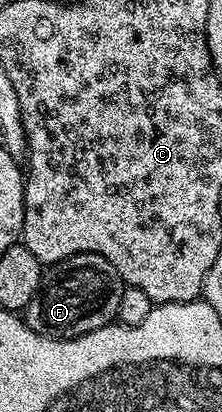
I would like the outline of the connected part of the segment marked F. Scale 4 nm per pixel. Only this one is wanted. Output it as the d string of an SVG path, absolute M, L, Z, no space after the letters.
M74 254L44 269L43 282L25 311L26 324L46 338L80 338L116 321L117 304L124 289L114 268L100 254Z

